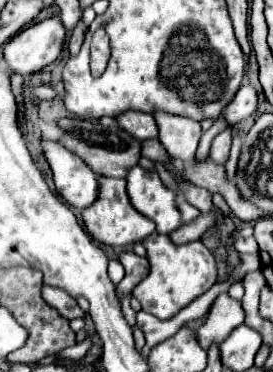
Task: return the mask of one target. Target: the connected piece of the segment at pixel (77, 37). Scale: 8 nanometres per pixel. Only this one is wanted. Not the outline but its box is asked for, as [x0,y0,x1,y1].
[69,21,87,55]

